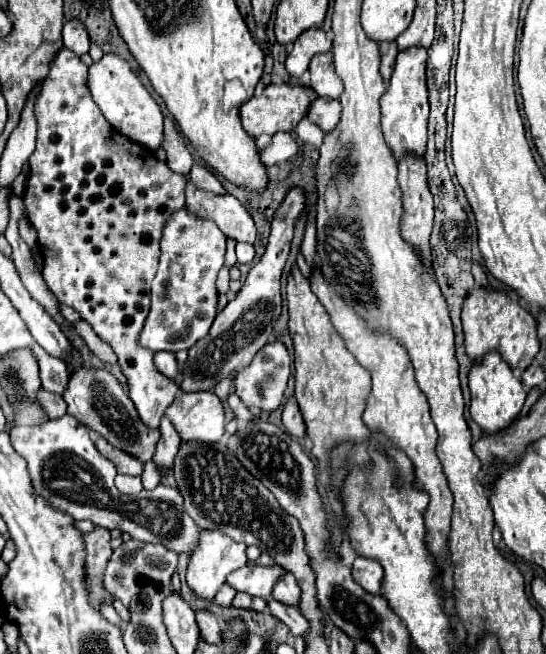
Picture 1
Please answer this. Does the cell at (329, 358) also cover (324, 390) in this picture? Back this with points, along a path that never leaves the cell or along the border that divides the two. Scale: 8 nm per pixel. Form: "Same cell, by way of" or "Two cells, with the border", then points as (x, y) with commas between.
Same cell, by way of (331, 375)

